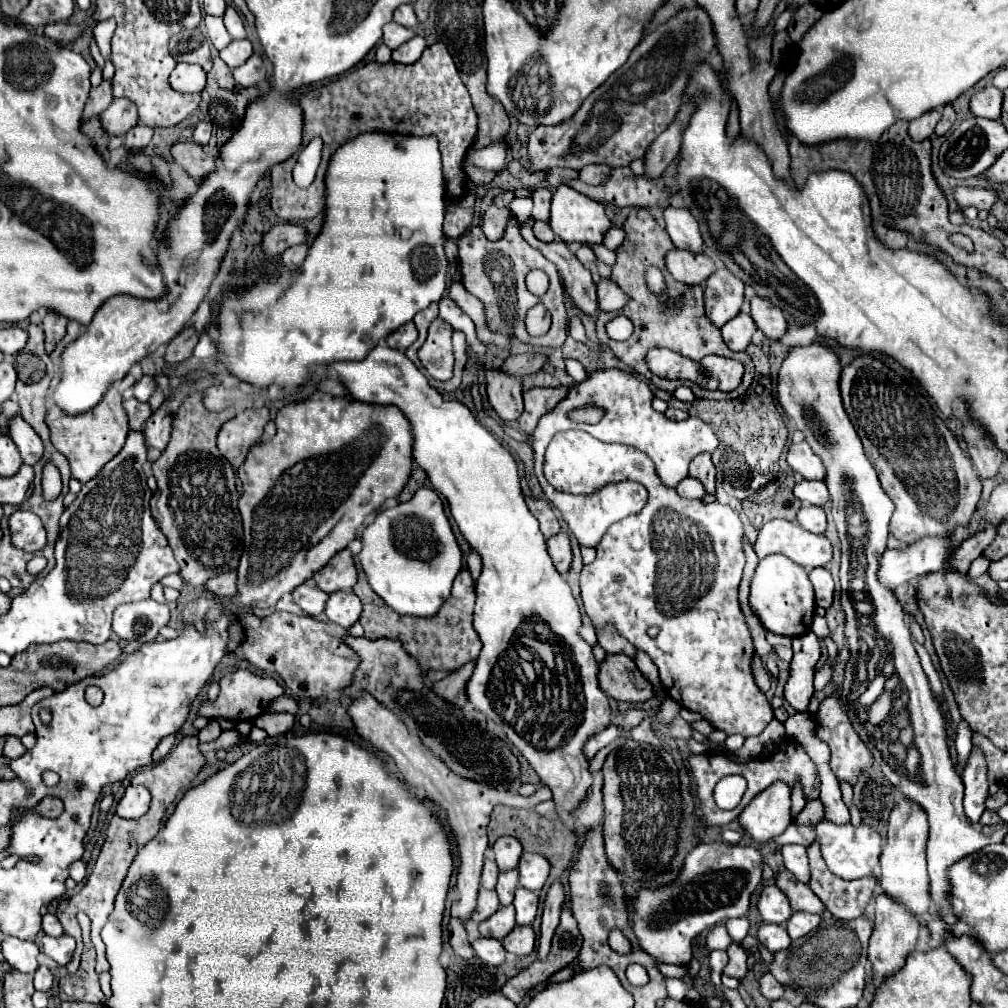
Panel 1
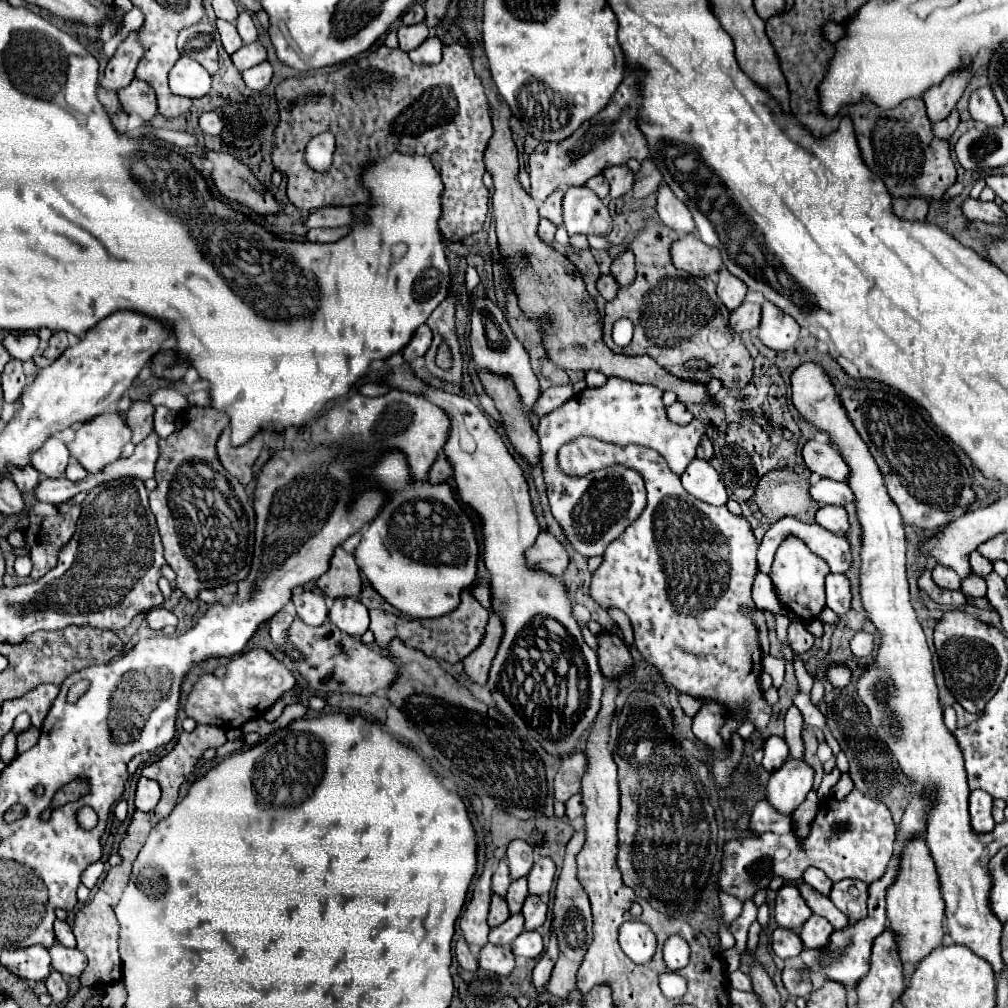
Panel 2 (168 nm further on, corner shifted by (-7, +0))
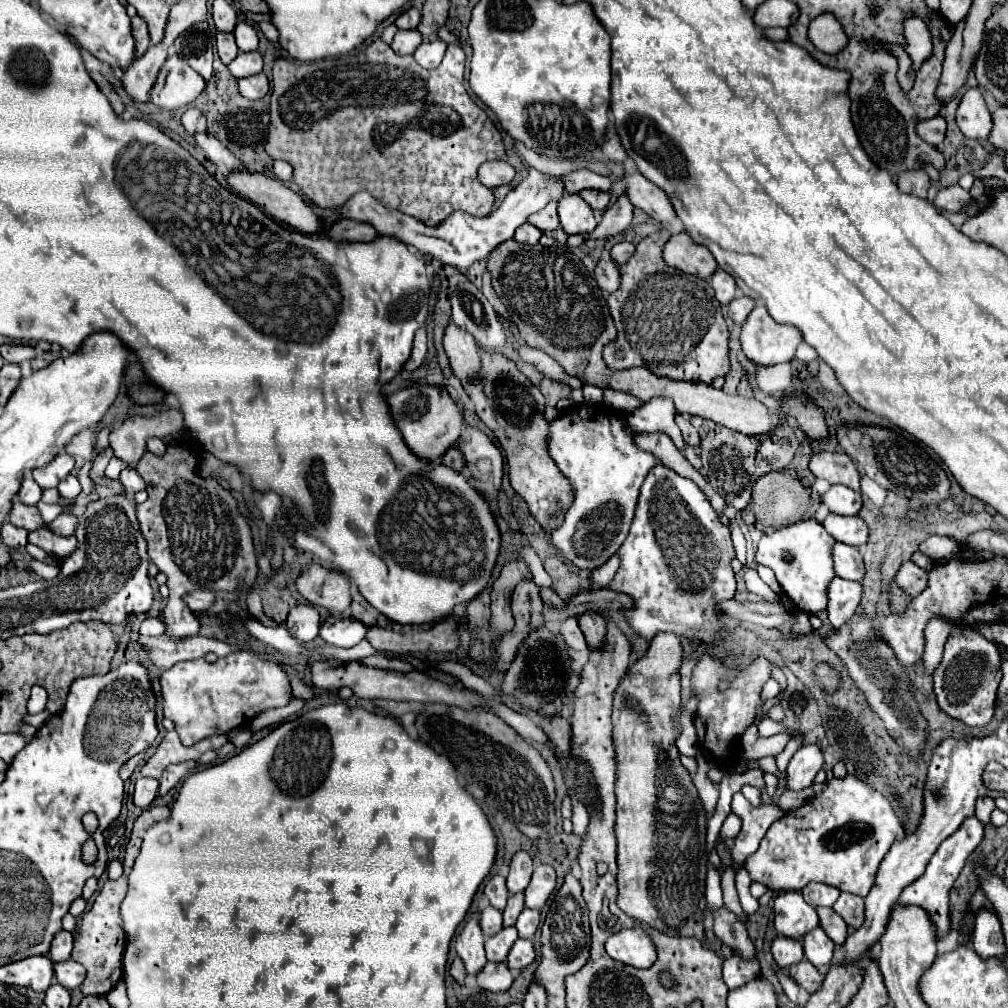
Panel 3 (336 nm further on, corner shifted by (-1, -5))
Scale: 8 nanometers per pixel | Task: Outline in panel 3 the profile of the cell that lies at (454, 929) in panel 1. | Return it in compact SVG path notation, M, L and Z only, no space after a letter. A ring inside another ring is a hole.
M455 958L455 960L451 962L451 968L449 968L449 972L451 972L451 976L453 976L453 980L455 980L457 984L463 984L463 982L465 982L465 976L467 976L467 972L465 972L465 966L463 966L463 962L461 962L459 958Z

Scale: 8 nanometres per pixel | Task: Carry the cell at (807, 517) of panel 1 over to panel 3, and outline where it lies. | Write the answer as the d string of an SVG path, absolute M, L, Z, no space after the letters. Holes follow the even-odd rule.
M829 514L823 520L823 526L825 526L825 530L837 542L843 542L843 544L849 544L849 546L863 546L863 544L867 544L869 528L857 516L837 516L837 514Z

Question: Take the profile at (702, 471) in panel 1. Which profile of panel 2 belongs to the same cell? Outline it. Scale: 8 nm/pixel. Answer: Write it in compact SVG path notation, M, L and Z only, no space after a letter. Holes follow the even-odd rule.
M703 437L699 447L697 447L697 459L703 459L703 461L711 461L713 459L713 443L709 437Z

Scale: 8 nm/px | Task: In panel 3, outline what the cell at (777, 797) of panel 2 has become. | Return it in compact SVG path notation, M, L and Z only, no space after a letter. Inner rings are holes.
M803 744L787 766L789 790L803 790L813 784L815 774L823 768L823 752L817 744Z

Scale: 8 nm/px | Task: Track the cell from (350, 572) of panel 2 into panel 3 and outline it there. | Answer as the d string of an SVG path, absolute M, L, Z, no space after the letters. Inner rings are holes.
M311 564L305 572L301 572L295 586L307 602L325 608L331 614L339 614L351 604L349 578L343 572L327 570L319 564Z

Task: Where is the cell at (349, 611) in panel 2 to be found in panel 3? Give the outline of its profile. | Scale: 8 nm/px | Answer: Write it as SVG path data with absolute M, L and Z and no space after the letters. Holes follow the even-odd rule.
M329 616L329 622L325 622L321 626L321 640L325 640L327 644L333 646L341 646L341 648L353 648L355 644L359 644L365 634L367 628L363 626L363 622L355 620L355 618L337 618L337 616ZM335 622L335 624L329 624Z

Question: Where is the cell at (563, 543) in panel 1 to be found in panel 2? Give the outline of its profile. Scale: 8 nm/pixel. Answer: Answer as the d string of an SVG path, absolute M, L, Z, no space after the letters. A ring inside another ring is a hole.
M541 531L535 545L527 551L527 559L531 565L561 577L569 565L569 553L565 547L547 531Z

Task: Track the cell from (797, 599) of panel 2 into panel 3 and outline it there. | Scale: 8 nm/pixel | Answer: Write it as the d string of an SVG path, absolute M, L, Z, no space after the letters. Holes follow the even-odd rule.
M813 518L801 520L793 526L779 528L765 534L765 538L759 540L755 560L763 566L769 566L775 572L783 592L795 602L799 610L807 614L817 614L827 608L827 600L829 600L827 588L829 588L829 582L835 578L833 556L831 556L833 544L835 544L833 536L825 532L821 522Z

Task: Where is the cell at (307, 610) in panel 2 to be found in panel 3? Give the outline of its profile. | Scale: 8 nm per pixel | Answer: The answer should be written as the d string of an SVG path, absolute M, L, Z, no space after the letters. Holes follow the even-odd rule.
M297 604L291 608L285 626L289 634L301 642L311 642L317 638L319 628L321 628L321 616L317 608L307 606L307 604Z

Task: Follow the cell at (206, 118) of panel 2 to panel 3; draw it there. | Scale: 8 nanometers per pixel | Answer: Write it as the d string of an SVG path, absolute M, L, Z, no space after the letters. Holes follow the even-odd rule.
M187 108L183 112L183 126L189 134L205 130L205 114L199 108Z

